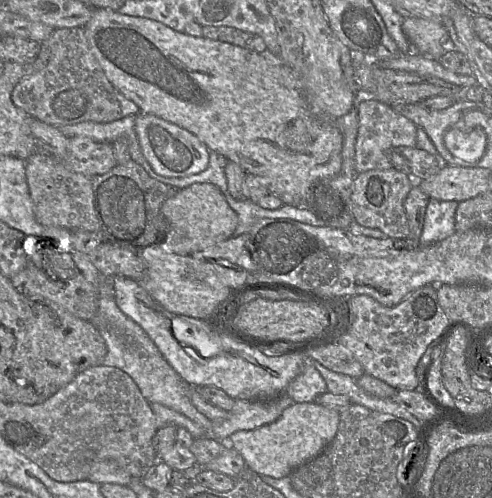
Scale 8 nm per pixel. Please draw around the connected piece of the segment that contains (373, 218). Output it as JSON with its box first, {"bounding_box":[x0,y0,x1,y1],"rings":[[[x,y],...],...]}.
{"bounding_box":[351,168,415,238],"rings":[[[394,168],[358,173],[354,178],[351,193],[354,221],[364,227],[379,229],[391,238],[408,238],[409,228],[404,202],[414,184],[415,181],[410,176]]]}

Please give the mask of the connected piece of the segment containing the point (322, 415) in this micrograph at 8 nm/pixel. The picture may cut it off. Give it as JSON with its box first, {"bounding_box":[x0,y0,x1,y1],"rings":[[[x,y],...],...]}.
{"bounding_box":[233,402,340,479],"rings":[[[316,402],[294,403],[274,422],[254,430],[233,433],[233,448],[245,460],[246,466],[258,475],[280,479],[289,476],[300,465],[320,455],[333,441],[338,431],[340,413]]]}

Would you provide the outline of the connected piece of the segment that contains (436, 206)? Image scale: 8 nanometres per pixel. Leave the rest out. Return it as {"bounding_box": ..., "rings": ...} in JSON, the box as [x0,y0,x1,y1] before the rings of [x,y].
{"bounding_box":[420,199,459,246],"rings":[[[429,199],[420,245],[429,246],[455,232],[455,213],[459,202]]]}

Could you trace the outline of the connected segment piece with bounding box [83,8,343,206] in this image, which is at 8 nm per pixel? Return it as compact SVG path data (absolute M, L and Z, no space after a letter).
M95 8L90 20L83 27L91 51L110 83L127 99L133 101L141 113L157 116L194 134L208 149L224 156L228 161L237 163L246 174L253 174L266 181L270 191L278 196L283 204L303 206L312 186L322 179L339 173L342 164L343 134L337 124L327 118L314 115L309 109L301 90L301 81L296 72L279 59L262 53L209 38L194 37L178 32L161 22L144 17L123 15L118 11Z

